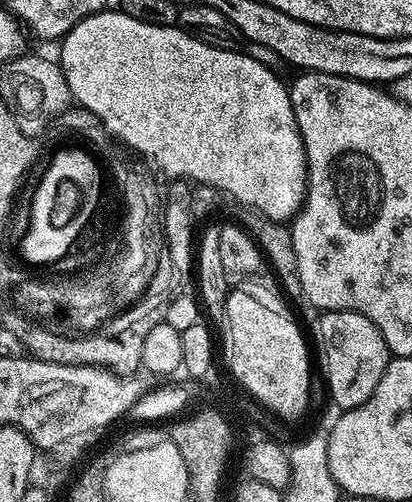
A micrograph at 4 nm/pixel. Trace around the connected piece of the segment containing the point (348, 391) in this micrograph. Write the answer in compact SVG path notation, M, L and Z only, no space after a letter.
M330 309L317 317L320 318L316 321L316 330L310 333L310 337L314 342L315 360L318 365L320 360L320 365L324 368L328 393L332 396L333 403L340 411L366 403L366 399L374 395L374 387L378 387L378 379L382 379L382 371L386 371L390 360L382 331L378 331L378 327L370 323L366 315L358 315L354 311Z

